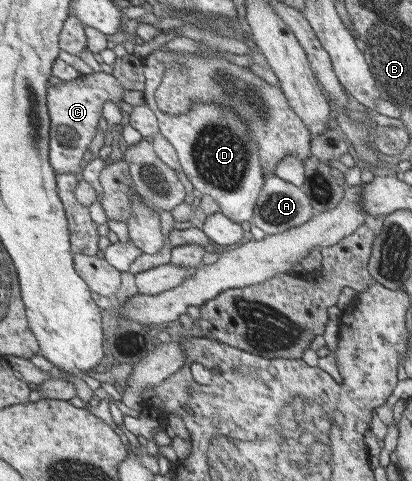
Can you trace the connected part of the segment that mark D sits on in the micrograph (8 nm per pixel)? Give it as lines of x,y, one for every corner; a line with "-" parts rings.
157,48
145,57
144,73
146,76
146,88
144,99
150,108
157,115
159,125
161,125
161,134
163,134
175,147
179,161
183,165
184,176
189,188
195,188
202,194
209,195
221,209
221,212
229,219
233,219
235,223
243,223
243,221
251,221
254,217
256,201
259,200
259,194
265,186
265,177
263,173
262,156
259,155
259,143
256,135
253,134
253,128
249,127
249,123
243,119
241,113
237,113
235,109
227,107
227,105
219,105
219,103
195,103
191,111
181,115
171,115
165,113
159,105
155,94
159,84
163,82
163,77
167,67
173,67
173,64
178,61
179,52
168,49

